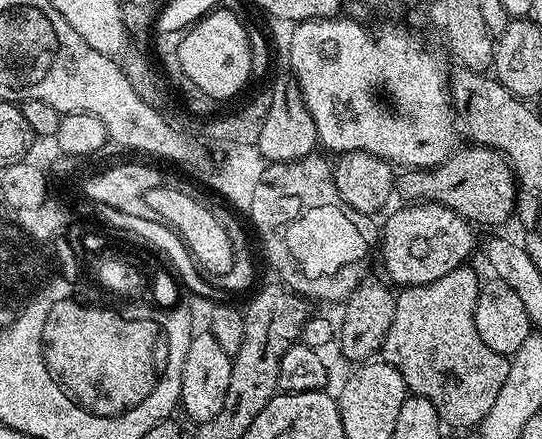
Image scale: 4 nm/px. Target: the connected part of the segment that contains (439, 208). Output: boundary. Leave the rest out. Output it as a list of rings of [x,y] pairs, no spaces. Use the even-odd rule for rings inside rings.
[[[434,201],[404,205],[383,223],[380,233],[380,253],[388,278],[395,286],[409,287],[432,283],[448,271],[467,264],[474,253],[475,226],[456,210]]]

